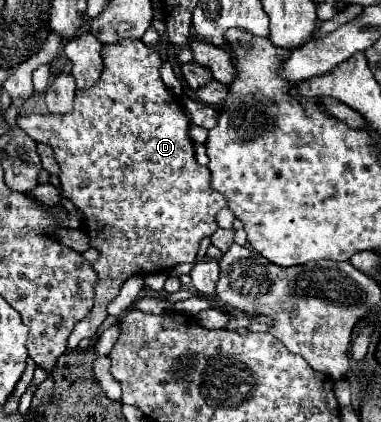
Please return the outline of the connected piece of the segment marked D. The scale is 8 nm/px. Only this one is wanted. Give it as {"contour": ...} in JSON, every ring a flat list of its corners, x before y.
{"contour":[[120,39,120,41,114,43,114,45,104,45,102,57,104,57,104,71,102,71,98,83,96,83,94,87,86,89,86,91,80,91,80,89,76,91,74,109,72,109,70,113,66,113,66,115,54,115,54,113,50,113,50,115,34,115,34,113,32,113,32,115,18,115,18,119,16,119,16,123,20,125,20,129,22,129,26,135,30,135,36,143,44,143,44,145,50,145,50,147,52,147,54,159,58,161,58,167,60,167,58,179,60,179,62,195,64,195,66,199,70,199,72,205,84,215,84,223,86,223,86,225,84,225,84,233,86,233,88,239,90,239,90,247,94,247,94,249,100,253,98,261,92,263,94,271,98,273,94,307,92,307,92,311,90,311,82,321,76,323,74,331,70,333,70,339,68,339,68,347,70,347,70,349,76,349,78,343,80,343,84,337,90,337,90,339,92,339,92,337,96,335,98,327,100,327,102,321,108,317,108,311,106,311,108,303,120,293,120,287,122,287,122,283,124,283,128,277,138,275,138,273,158,273,158,271,166,271,166,269,172,269,172,267,178,265,178,263,194,263,194,261,196,261,196,253,198,253,200,239,212,235,212,233,218,229,218,225,216,225,216,213,226,207,224,195,220,195,218,191,214,191,212,185,210,185,210,171,208,171,208,167,200,167,198,161,196,161,194,145,192,145,192,139,188,137,190,121,186,119,186,115,184,115,184,111,182,111,178,99,164,87,164,83,162,83,162,79,160,79,160,65,162,65,160,55,158,55,154,49,146,47,146,45,144,45,142,41,138,41,138,39]]}

